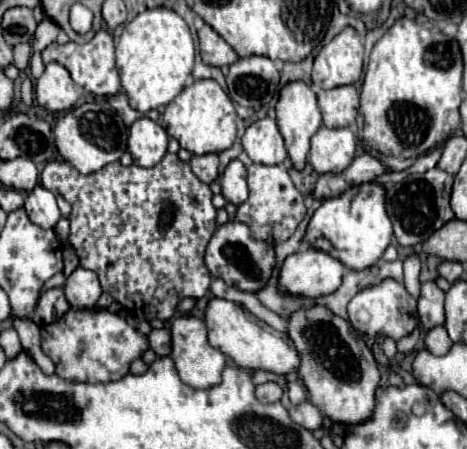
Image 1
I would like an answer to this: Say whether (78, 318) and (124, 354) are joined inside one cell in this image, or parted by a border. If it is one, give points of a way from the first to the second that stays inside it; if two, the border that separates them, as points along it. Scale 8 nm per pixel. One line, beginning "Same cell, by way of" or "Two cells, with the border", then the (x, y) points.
Same cell, by way of (102, 348), (116, 345)

